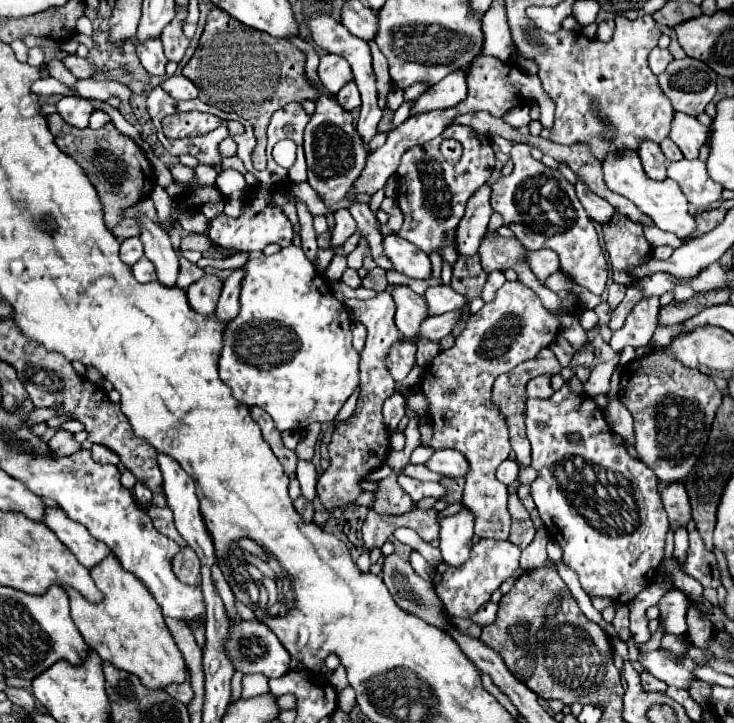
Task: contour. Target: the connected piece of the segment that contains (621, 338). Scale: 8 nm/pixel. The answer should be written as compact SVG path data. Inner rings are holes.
M645 299L643 303L637 303L633 311L627 315L625 325L613 333L609 345L613 351L621 351L627 345L633 347L645 347L649 345L653 331L657 327L657 315L659 315L659 299Z

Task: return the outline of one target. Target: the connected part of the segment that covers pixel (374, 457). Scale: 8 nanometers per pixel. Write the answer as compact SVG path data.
M391 289L377 293L369 301L349 299L349 301L345 301L345 307L349 309L353 319L361 321L367 327L367 341L365 341L365 347L361 351L361 391L359 391L357 411L349 421L339 423L335 427L331 443L329 443L331 465L327 467L327 471L317 481L319 499L329 511L333 511L339 505L353 503L361 495L361 489L359 489L361 479L367 473L371 473L375 467L379 467L389 453L389 431L383 425L381 407L383 407L385 399L389 395L393 395L393 383L395 381L387 373L385 357L387 357L391 343L395 343L399 337L395 321L393 321L395 305L393 305L393 297L391 297Z

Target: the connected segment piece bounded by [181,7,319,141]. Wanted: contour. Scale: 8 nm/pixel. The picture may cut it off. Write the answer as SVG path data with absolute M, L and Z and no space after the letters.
M213 7L207 15L199 47L181 73L197 85L201 101L247 119L255 129L257 141L263 141L267 139L265 133L271 115L277 109L283 109L287 103L303 103L305 99L317 101L319 93L303 73L305 61L305 53L289 41L241 25L223 9Z

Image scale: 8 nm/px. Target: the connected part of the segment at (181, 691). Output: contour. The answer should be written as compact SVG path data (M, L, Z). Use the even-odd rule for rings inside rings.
M185 681L185 683L181 683L181 685L169 685L165 691L167 691L171 697L175 697L177 701L181 701L183 705L189 705L189 701L193 699L193 689L191 689L189 681Z

